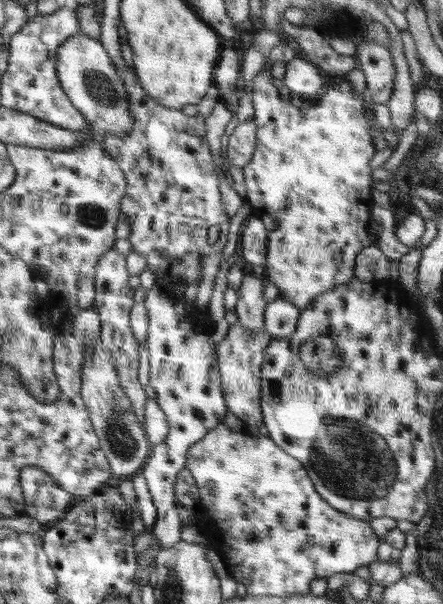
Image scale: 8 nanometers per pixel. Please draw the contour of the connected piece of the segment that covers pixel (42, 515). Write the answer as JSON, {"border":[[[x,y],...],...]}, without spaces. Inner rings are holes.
{"border":[[[26,466],[20,472],[20,484],[25,500],[24,514],[49,526],[62,518],[70,506],[71,494],[60,487],[38,466]]]}

